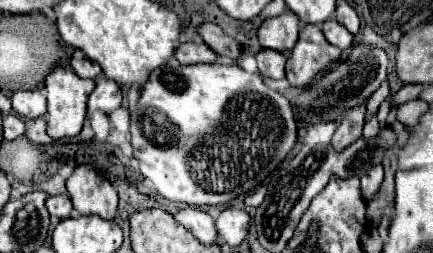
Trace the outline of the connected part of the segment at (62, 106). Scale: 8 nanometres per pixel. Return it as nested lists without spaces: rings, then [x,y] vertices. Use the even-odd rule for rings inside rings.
[[[54,69],[46,77],[48,135],[52,139],[74,137],[86,119],[86,101],[94,91],[92,79],[78,77],[72,69]]]

